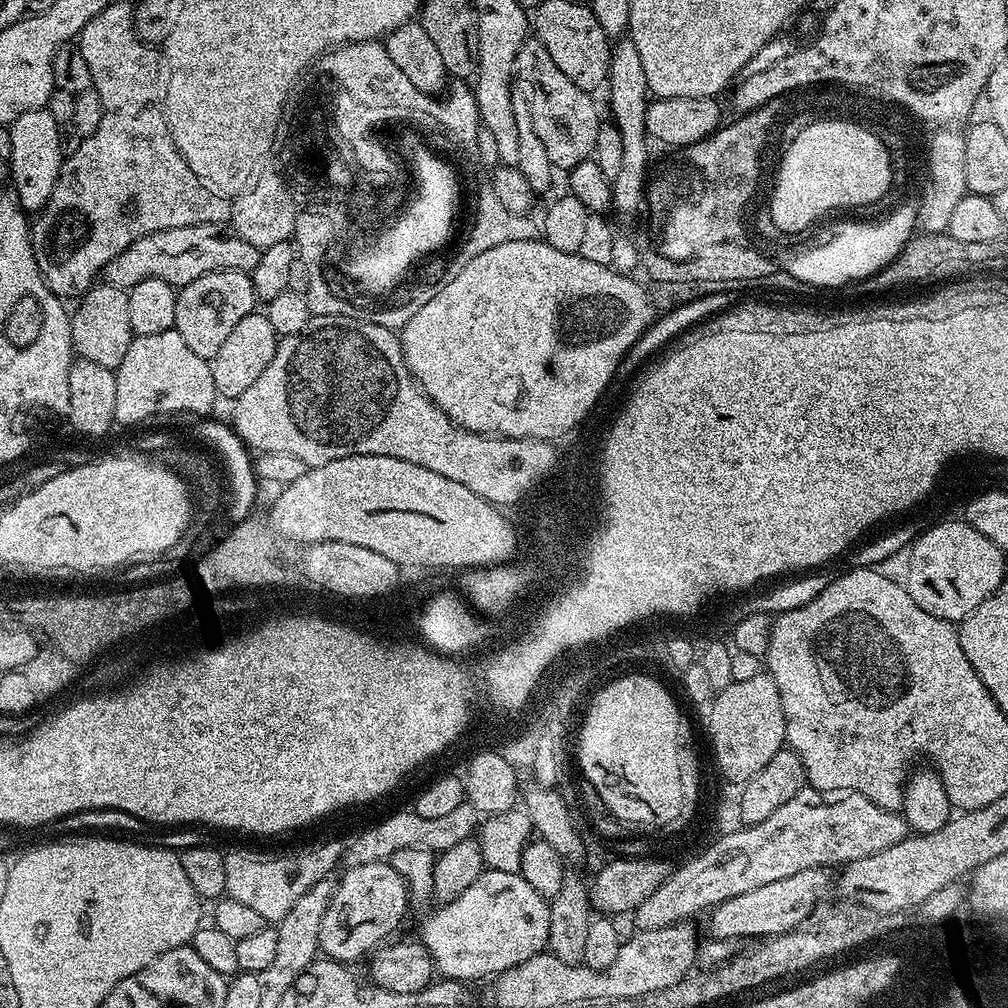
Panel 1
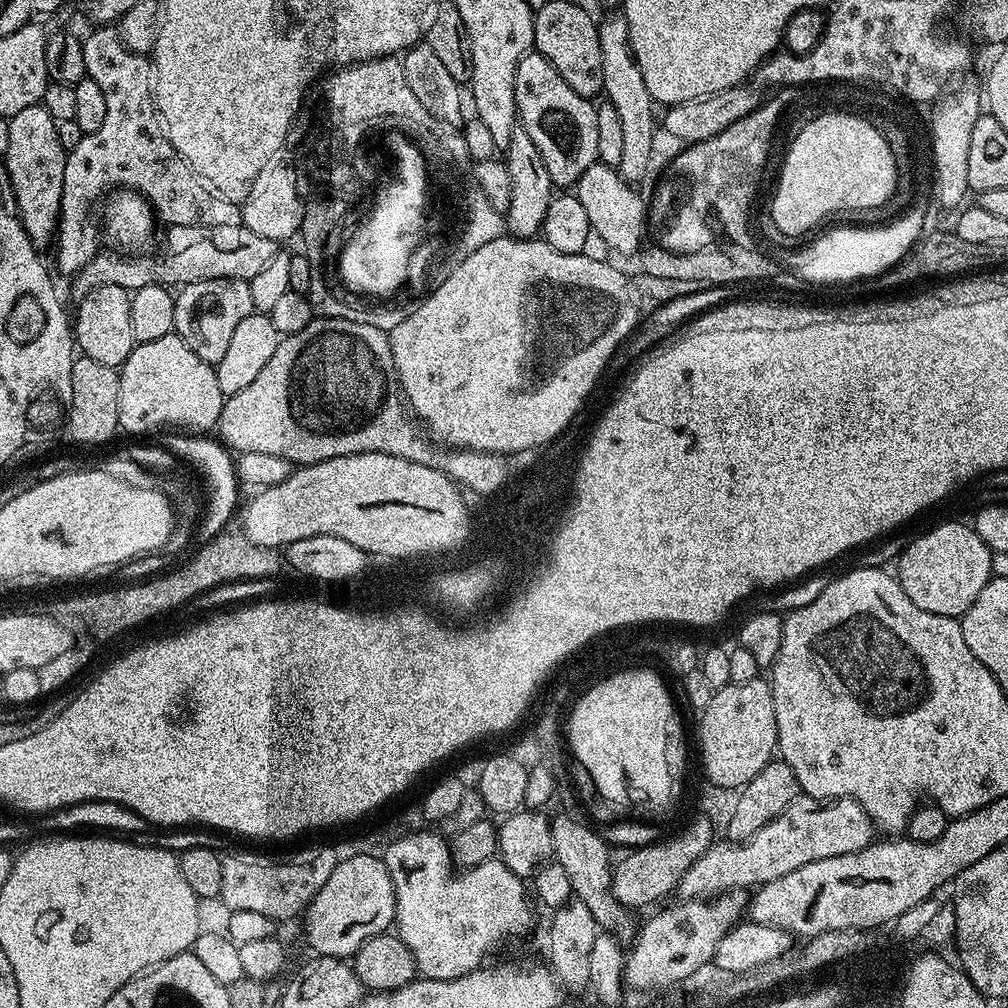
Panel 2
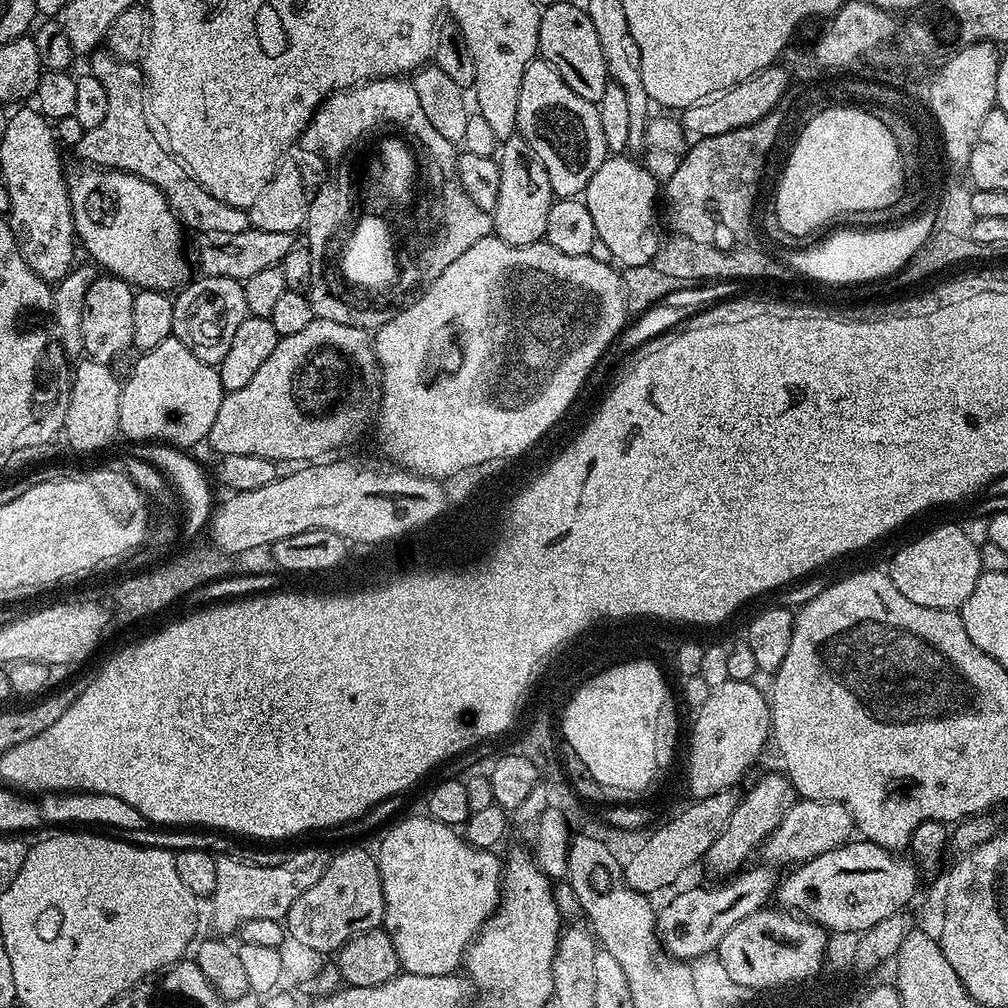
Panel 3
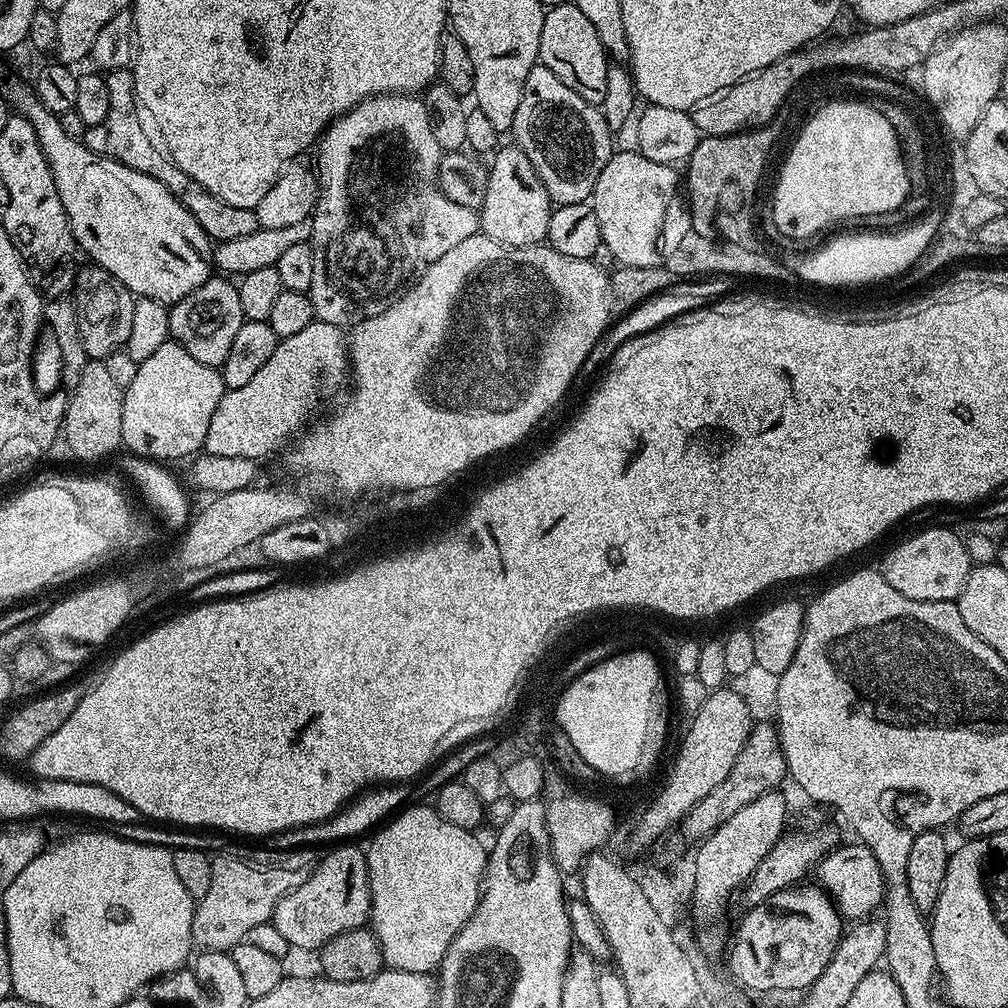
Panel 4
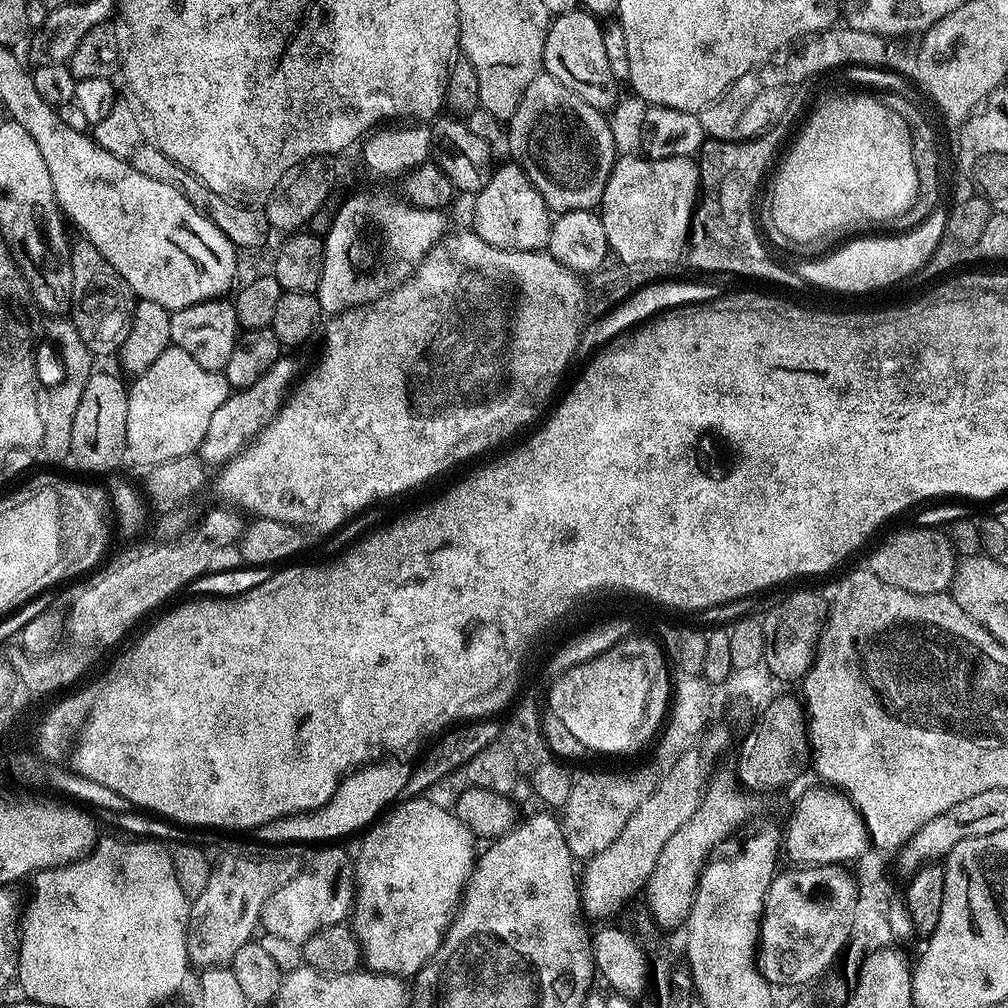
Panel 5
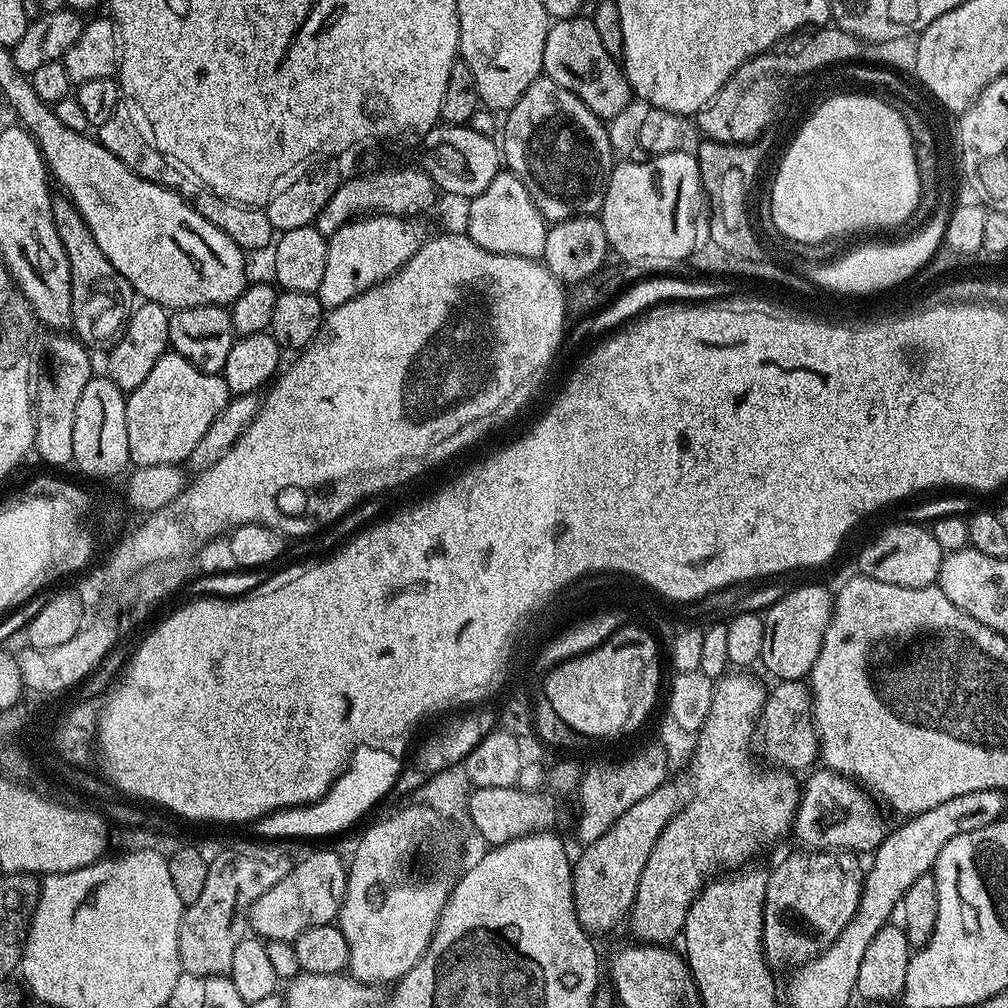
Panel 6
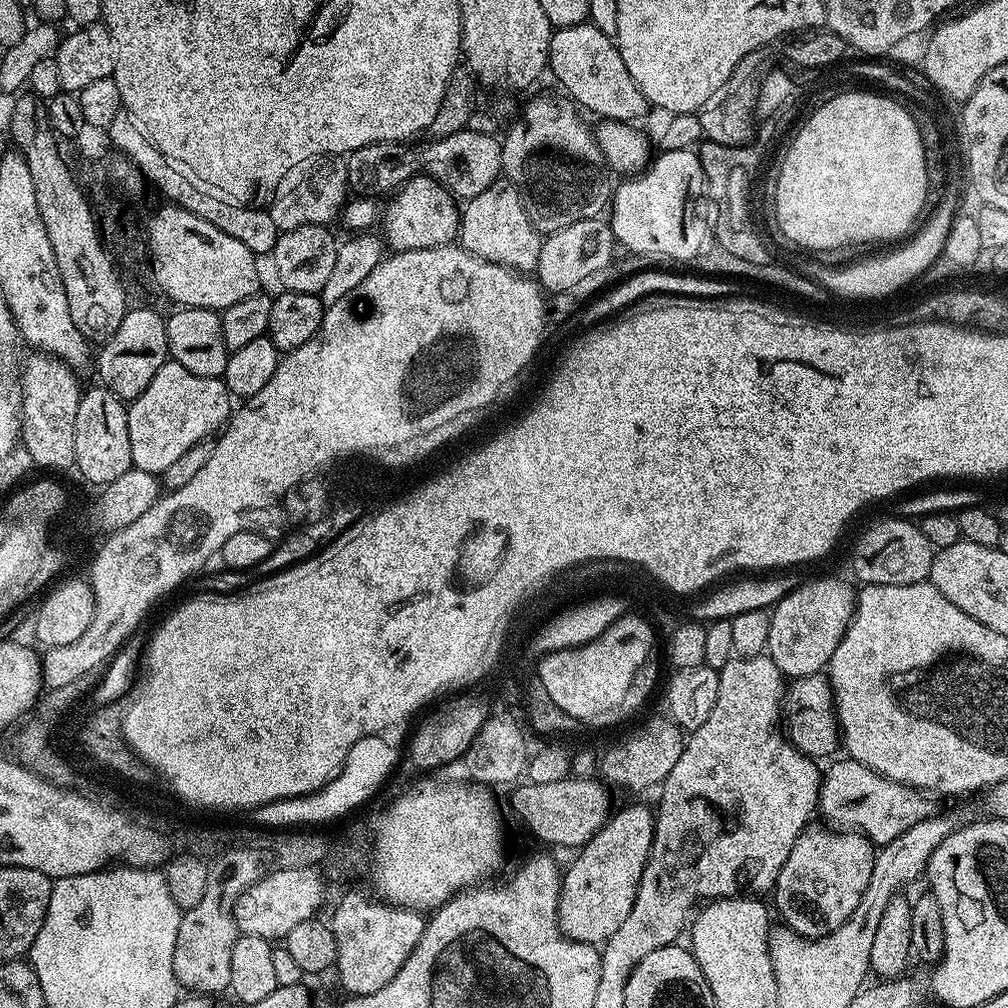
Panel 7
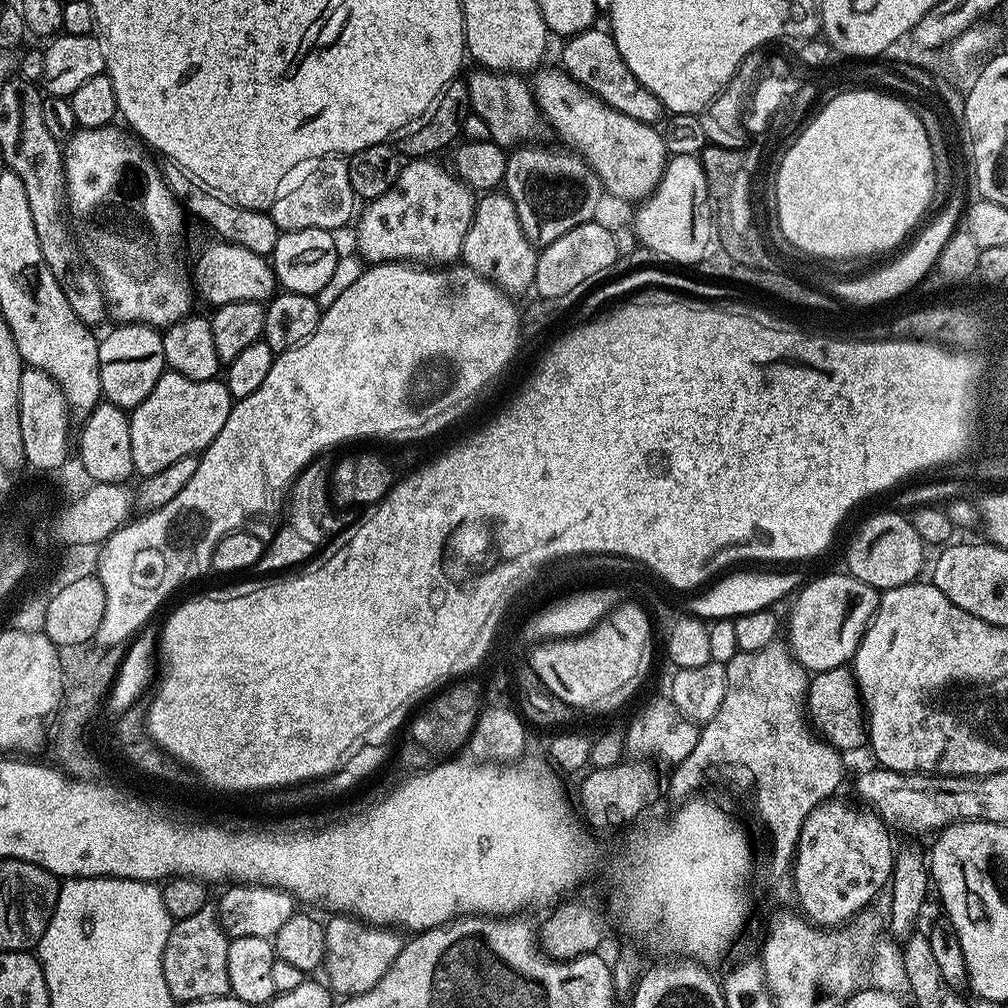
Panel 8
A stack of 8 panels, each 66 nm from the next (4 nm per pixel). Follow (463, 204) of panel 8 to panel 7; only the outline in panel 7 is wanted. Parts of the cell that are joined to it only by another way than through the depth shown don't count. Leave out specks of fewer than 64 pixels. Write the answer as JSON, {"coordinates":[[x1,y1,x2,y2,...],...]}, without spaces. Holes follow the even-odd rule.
{"coordinates":[[425,174,412,176,399,187,392,198,388,209,384,208,382,212,382,224,384,222,382,236,389,249,405,252,419,248,433,248,453,243,457,239,461,209,452,193,431,176]]}

